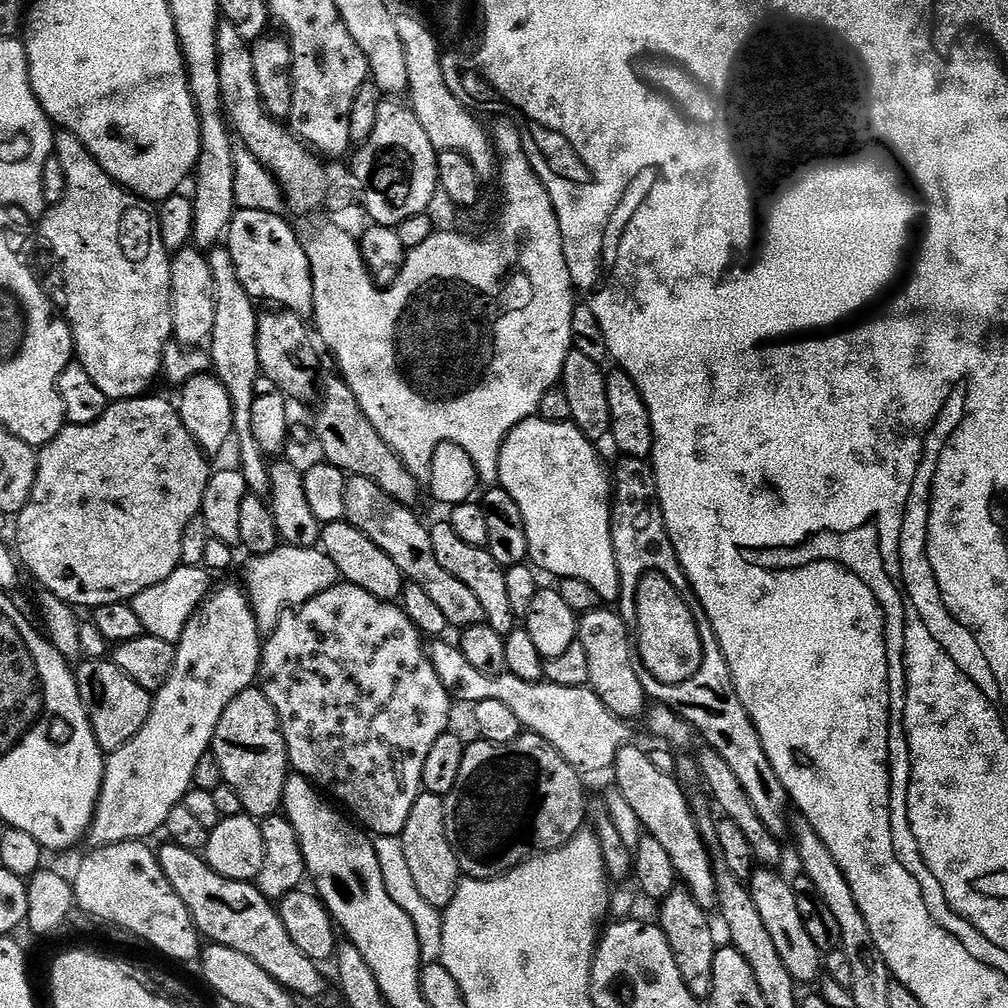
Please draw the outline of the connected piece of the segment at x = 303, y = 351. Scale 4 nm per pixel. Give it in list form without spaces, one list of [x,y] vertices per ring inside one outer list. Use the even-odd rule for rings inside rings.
[[[272,311],[274,312],[261,313],[258,319],[256,344],[259,369],[285,397],[302,402],[313,397],[315,399],[318,394],[318,376],[316,380],[315,372],[318,358],[309,340],[307,323],[290,311]]]

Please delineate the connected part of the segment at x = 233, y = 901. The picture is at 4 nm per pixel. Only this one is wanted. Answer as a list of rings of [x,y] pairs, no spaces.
[[[173,842],[165,843],[158,848],[162,874],[166,874],[170,886],[174,886],[178,898],[182,898],[186,910],[192,915],[192,921],[196,924],[196,931],[205,941],[221,944],[231,950],[238,950],[258,966],[262,966],[262,970],[266,970],[266,974],[270,974],[270,978],[274,978],[287,992],[292,993],[301,1001],[316,1000],[327,990],[328,984],[324,981],[323,974],[320,973],[321,965],[306,954],[302,954],[302,950],[298,950],[298,946],[294,946],[294,938],[290,938],[290,934],[286,934],[286,926],[282,926],[282,918],[277,905],[265,897],[255,883],[222,878],[222,874],[215,872],[199,851],[184,849]]]

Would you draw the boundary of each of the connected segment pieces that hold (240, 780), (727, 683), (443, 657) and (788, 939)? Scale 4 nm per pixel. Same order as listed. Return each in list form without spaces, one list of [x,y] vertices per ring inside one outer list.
[[[259,687],[242,690],[242,694],[229,702],[216,727],[210,752],[222,770],[224,784],[238,794],[241,809],[247,815],[265,818],[281,811],[284,783],[290,775],[288,747],[278,714]]]
[[[703,614],[697,615],[696,624],[698,638],[701,640],[702,654],[704,655],[701,669],[693,677],[678,685],[666,685],[651,678],[645,679],[644,691],[651,699],[653,696],[656,702],[671,708],[673,712],[680,715],[686,723],[692,725],[693,729],[698,733],[699,739],[700,736],[704,739],[703,743],[707,747],[714,749],[718,754],[722,754],[722,758],[726,758],[730,770],[734,770],[734,774],[738,778],[740,788],[746,790],[746,798],[750,798],[750,802],[754,802],[754,810],[758,810],[758,818],[762,818],[762,822],[766,822],[766,826],[774,835],[778,838],[783,837],[783,832],[788,828],[788,816],[784,813],[787,808],[790,808],[788,791],[782,786],[778,774],[774,774],[774,766],[770,766],[770,758],[766,758],[766,750],[762,746],[758,730],[754,726],[746,706],[742,706],[742,702],[738,698],[730,674],[730,666],[726,662],[718,638],[714,634],[714,626],[710,622],[710,618]]]
[[[444,640],[429,643],[426,651],[442,686],[446,686],[453,701],[460,703],[461,700],[462,703],[472,706],[491,700],[503,702],[519,720],[523,721],[526,716],[524,708],[531,706],[532,692],[536,692],[536,724],[532,724],[530,730],[546,738],[546,742],[550,742],[550,746],[554,746],[554,750],[558,750],[558,754],[562,754],[562,758],[566,758],[566,762],[570,762],[570,766],[574,766],[581,773],[600,772],[603,768],[611,769],[620,748],[629,743],[629,725],[610,714],[610,710],[606,710],[598,694],[594,694],[587,686],[571,688],[554,686],[547,682],[535,684],[522,682],[522,678],[517,676],[483,673],[470,666],[470,662],[455,643],[447,644]]]
[[[760,866],[750,877],[750,887],[754,906],[758,906],[758,914],[762,914],[762,923],[778,949],[778,958],[782,958],[782,966],[786,966],[787,973],[798,984],[817,981],[822,972],[822,954],[818,946],[810,938],[806,925],[802,923],[802,914],[798,914],[798,898],[791,883],[768,866]]]

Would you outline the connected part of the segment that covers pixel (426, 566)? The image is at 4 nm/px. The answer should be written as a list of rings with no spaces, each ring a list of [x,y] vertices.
[[[349,475],[346,486],[347,523],[353,524],[359,532],[366,534],[374,546],[378,546],[390,558],[394,558],[394,566],[404,575],[405,581],[417,584],[428,595],[428,600],[453,624],[457,630],[485,623],[484,611],[474,598],[474,593],[467,586],[462,586],[454,574],[446,574],[442,566],[438,566],[438,558],[434,558],[431,531],[412,513],[413,509],[400,504],[368,477]]]

